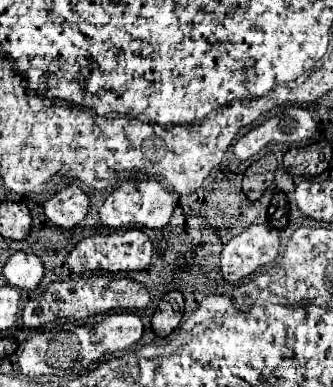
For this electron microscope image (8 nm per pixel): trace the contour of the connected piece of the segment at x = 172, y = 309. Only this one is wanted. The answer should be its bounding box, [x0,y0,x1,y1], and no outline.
[152,292,184,336]

